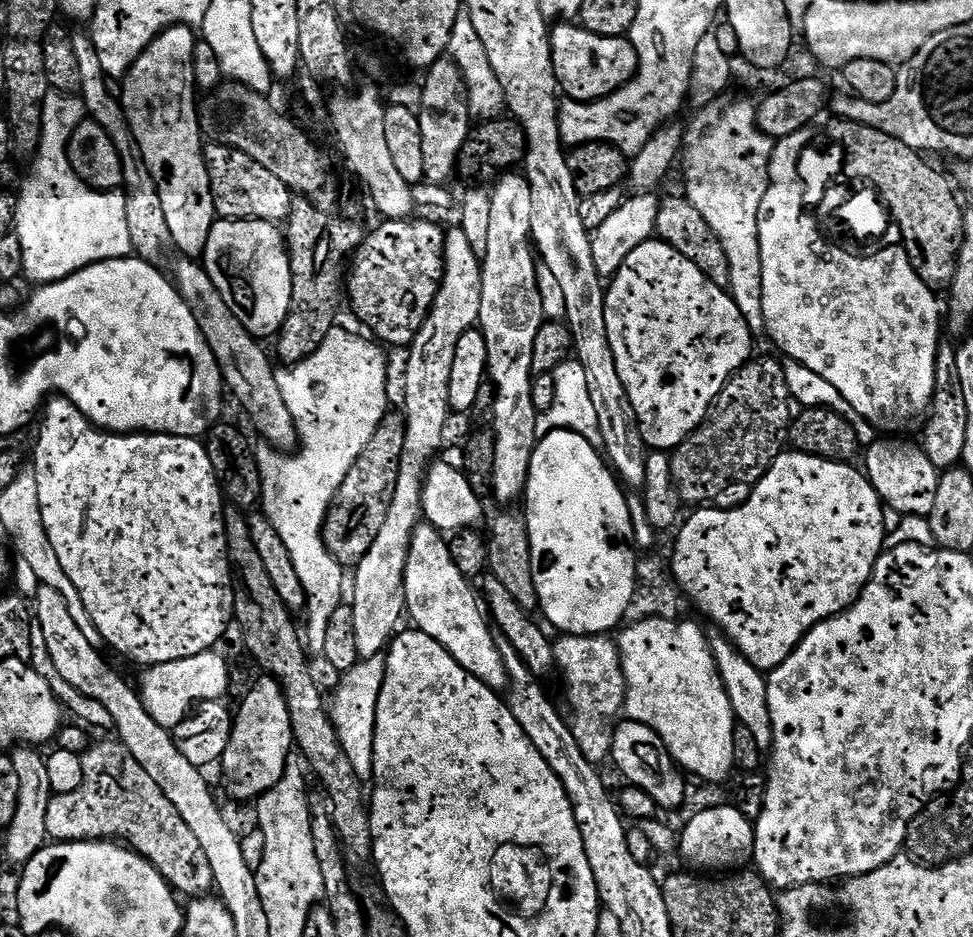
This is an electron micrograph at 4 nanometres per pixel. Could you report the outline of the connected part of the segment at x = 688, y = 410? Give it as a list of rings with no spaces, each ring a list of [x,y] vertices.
[[[659,238],[647,240],[645,244],[638,246],[638,250],[634,250],[630,254],[630,258],[626,258],[626,262],[622,262],[622,266],[616,271],[616,275],[611,277],[610,283],[607,285],[604,305],[606,306],[606,334],[610,334],[610,350],[614,350],[614,362],[618,362],[618,378],[622,378],[622,386],[626,386],[630,406],[634,406],[634,414],[644,443],[649,449],[671,453],[708,416],[713,402],[716,401],[729,378],[742,365],[753,359],[752,340],[754,340],[754,334],[750,330],[750,326],[746,326],[746,318],[742,318],[742,310],[738,310],[731,295],[716,285],[713,280],[706,278],[706,274],[702,274],[702,270],[698,270],[698,266],[694,266],[694,262],[690,262],[690,258],[678,254],[678,250],[674,250]]]

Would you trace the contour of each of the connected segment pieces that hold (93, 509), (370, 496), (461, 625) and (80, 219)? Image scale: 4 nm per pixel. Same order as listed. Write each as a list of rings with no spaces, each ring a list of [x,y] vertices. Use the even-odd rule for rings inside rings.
[[[52,398],[43,405],[44,417],[40,420],[40,433],[36,436],[36,468],[34,475],[38,486],[38,506],[42,506],[42,525],[50,543],[58,554],[62,568],[80,591],[82,605],[93,620],[103,643],[116,652],[129,656],[139,666],[178,662],[194,654],[211,652],[224,636],[224,631],[234,620],[236,594],[234,573],[228,560],[228,539],[224,529],[226,501],[220,483],[214,474],[205,441],[194,436],[171,436],[165,432],[155,434],[117,434],[103,431],[90,423],[68,400]]]
[[[403,415],[384,416],[378,430],[374,430],[374,438],[370,438],[366,450],[358,454],[354,466],[350,466],[346,474],[346,482],[342,482],[332,500],[332,507],[324,519],[324,545],[345,569],[355,569],[362,558],[366,558],[370,546],[374,546],[374,538],[378,538],[378,530],[382,530],[382,522],[386,522],[386,514],[390,514],[390,502],[398,486],[398,470],[405,446]]]
[[[424,522],[412,536],[412,549],[406,558],[404,602],[407,615],[419,631],[430,634],[474,678],[497,690],[507,689],[508,675],[496,645],[493,625],[482,607],[481,597],[472,589],[473,581],[454,566],[448,540],[431,524]]]
[[[49,91],[44,103],[44,125],[40,146],[31,157],[32,169],[18,191],[14,235],[22,242],[23,275],[33,280],[33,285],[53,284],[78,270],[103,260],[117,260],[133,255],[130,225],[126,223],[126,198],[123,191],[100,192],[78,178],[70,166],[68,143],[81,120],[85,119],[84,101],[76,94]]]

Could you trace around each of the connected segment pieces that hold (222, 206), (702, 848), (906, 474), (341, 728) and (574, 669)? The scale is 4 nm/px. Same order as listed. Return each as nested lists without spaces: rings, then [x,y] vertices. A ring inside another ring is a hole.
[[[215,142],[205,143],[204,161],[210,174],[210,190],[214,194],[217,217],[225,220],[287,221],[292,212],[294,194],[281,180],[274,178],[266,166],[258,166],[258,162],[242,154],[242,150]]]
[[[735,806],[704,808],[688,820],[684,832],[678,836],[678,852],[693,869],[704,874],[728,874],[740,870],[753,859],[752,847],[756,841],[753,821],[747,820]]]
[[[878,438],[867,445],[863,453],[863,471],[887,507],[901,512],[903,517],[922,516],[927,518],[934,510],[934,497],[938,495],[941,469],[926,458],[919,443],[911,444],[908,438]]]
[[[383,655],[361,660],[349,672],[339,677],[340,685],[330,696],[332,725],[338,734],[338,742],[354,766],[354,774],[361,782],[371,781],[374,762],[374,726],[378,710],[378,694],[382,694],[382,682],[386,674],[386,659]]]
[[[609,635],[559,637],[553,648],[559,672],[568,683],[568,721],[579,748],[591,764],[601,765],[611,757],[613,734],[624,708],[626,686],[620,649]]]

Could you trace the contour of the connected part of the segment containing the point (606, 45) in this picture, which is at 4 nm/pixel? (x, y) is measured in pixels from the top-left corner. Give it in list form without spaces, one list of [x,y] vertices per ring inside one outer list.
[[[560,22],[551,29],[552,37],[552,61],[554,62],[554,74],[559,91],[567,99],[583,100],[591,102],[600,100],[617,92],[623,84],[629,84],[640,69],[640,59],[634,50],[631,40],[622,36],[603,36],[588,32],[576,22]]]

